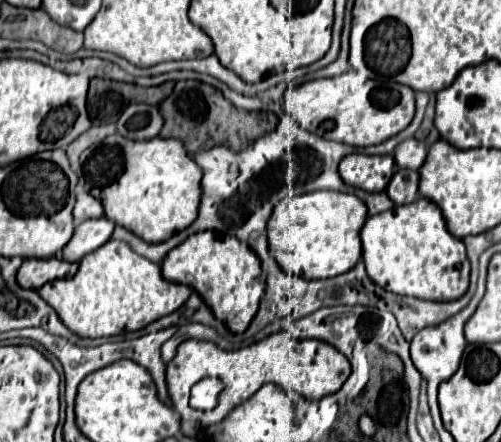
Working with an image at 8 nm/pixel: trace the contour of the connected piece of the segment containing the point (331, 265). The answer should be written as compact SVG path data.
M309 192L283 198L267 220L269 252L277 264L307 280L333 278L351 270L361 258L359 226L367 220L367 206L353 194L343 192Z

